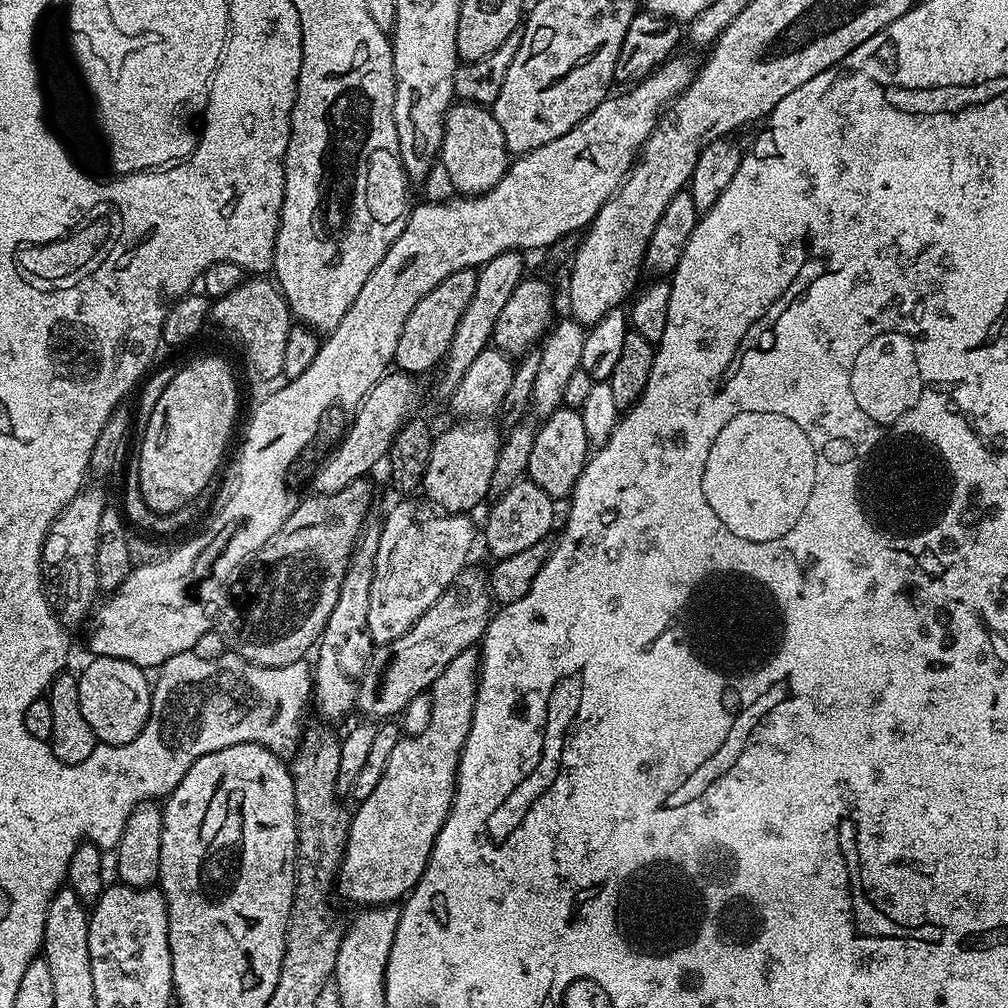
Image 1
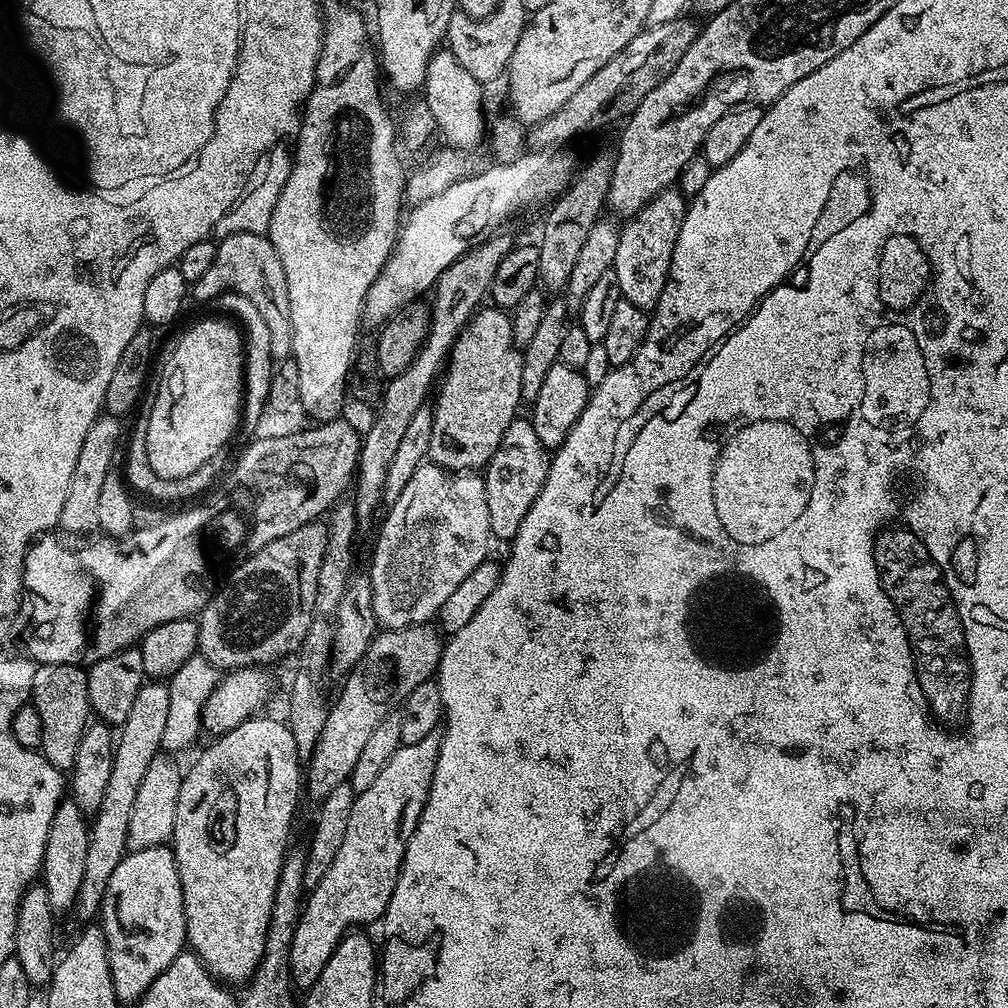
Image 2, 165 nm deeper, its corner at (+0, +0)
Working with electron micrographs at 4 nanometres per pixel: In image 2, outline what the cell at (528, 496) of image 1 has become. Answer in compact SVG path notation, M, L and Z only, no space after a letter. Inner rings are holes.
M531 419L512 420L502 434L502 442L498 442L498 450L494 450L490 462L482 472L486 486L486 510L490 510L490 530L497 541L500 539L510 542L518 534L522 518L530 514L534 498L542 494L549 463L549 449L538 442L538 434L534 434Z

